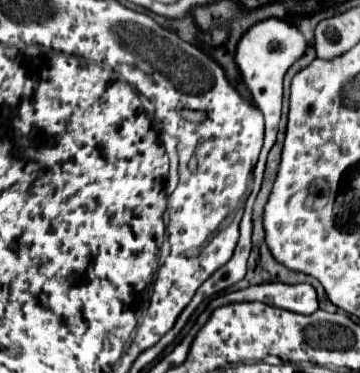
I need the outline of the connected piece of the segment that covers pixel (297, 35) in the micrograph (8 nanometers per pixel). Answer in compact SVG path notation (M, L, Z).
M268 18L258 24L254 24L238 42L236 50L236 64L242 74L244 84L248 86L256 106L262 110L264 120L266 120L266 136L264 136L264 148L262 148L262 160L270 152L276 134L278 134L278 122L280 122L280 106L282 106L282 78L286 70L306 52L306 40L304 34L300 32L298 24L278 20L278 18Z

